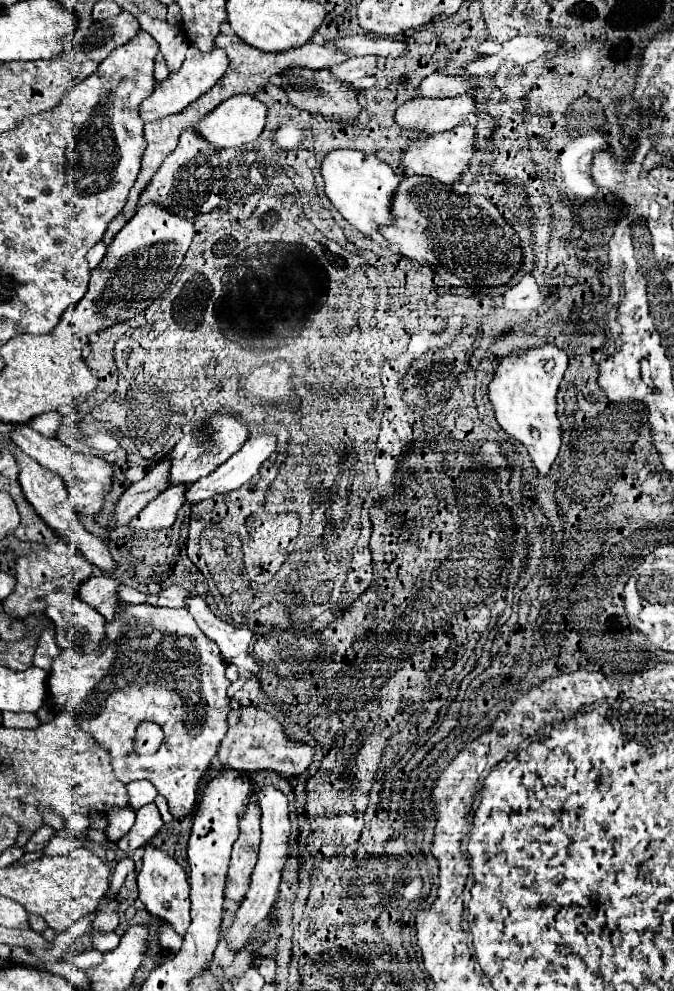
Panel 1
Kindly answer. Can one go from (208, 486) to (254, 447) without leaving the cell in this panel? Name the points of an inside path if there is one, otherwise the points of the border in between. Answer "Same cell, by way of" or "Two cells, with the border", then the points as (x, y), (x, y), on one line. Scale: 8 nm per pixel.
Same cell, by way of (229, 476)

